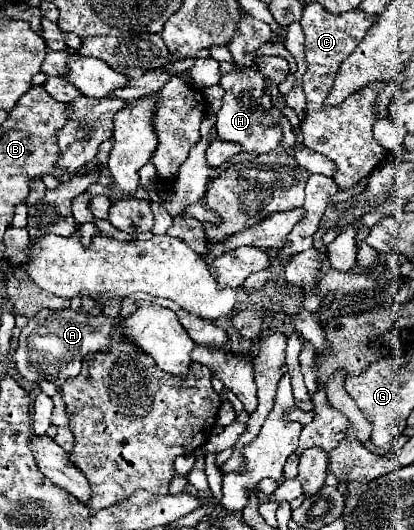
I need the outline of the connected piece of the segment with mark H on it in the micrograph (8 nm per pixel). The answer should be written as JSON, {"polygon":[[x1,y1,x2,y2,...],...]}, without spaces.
{"polygon":[[236,66,232,72,220,78,220,86,226,90,222,108,218,112,218,122,216,122,216,132,220,140,236,142,242,146,242,152,272,152,280,146,282,140,282,130,280,126,262,126,262,120,266,118,266,110,260,106,260,98,266,90,266,76,262,76,256,68,240,68]]}

